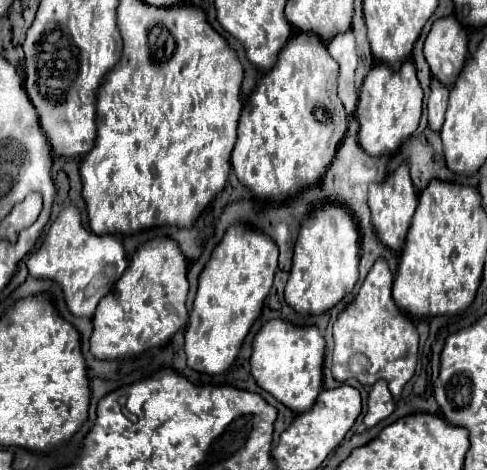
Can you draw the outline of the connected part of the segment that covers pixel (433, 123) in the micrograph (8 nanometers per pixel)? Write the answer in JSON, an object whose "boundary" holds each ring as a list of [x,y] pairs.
{"boundary":[[[432,80],[432,92],[428,98],[428,124],[434,132],[440,132],[446,108],[448,108],[448,88],[438,84],[438,80]]]}

